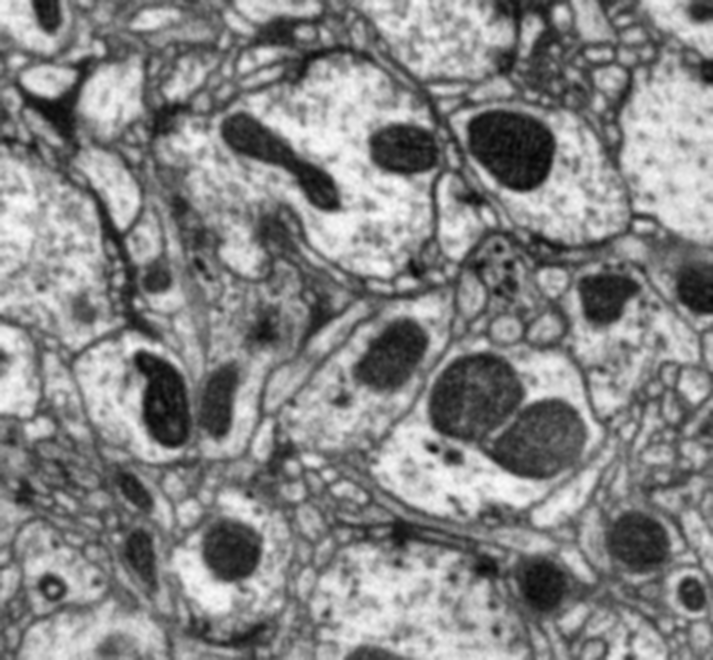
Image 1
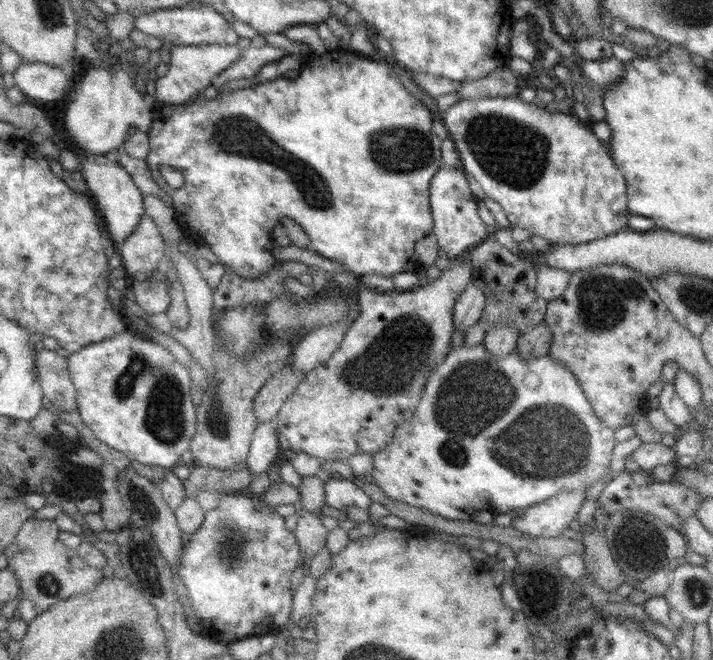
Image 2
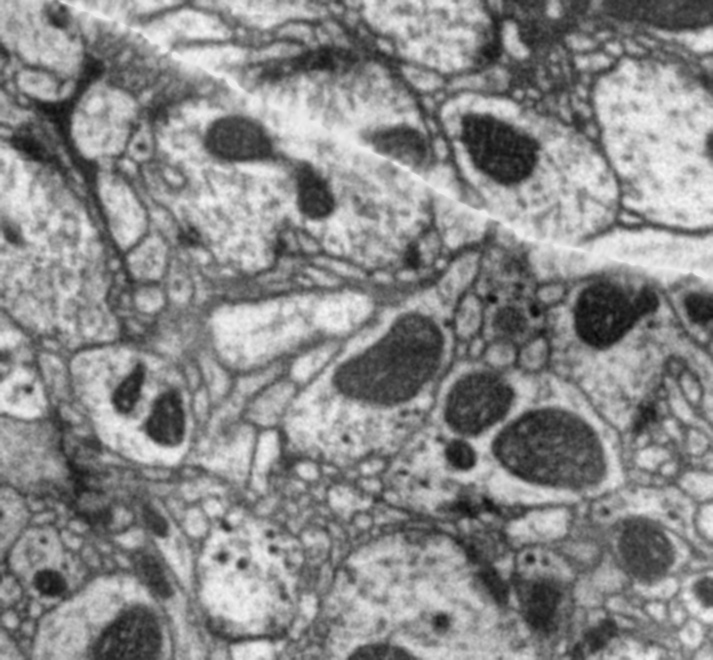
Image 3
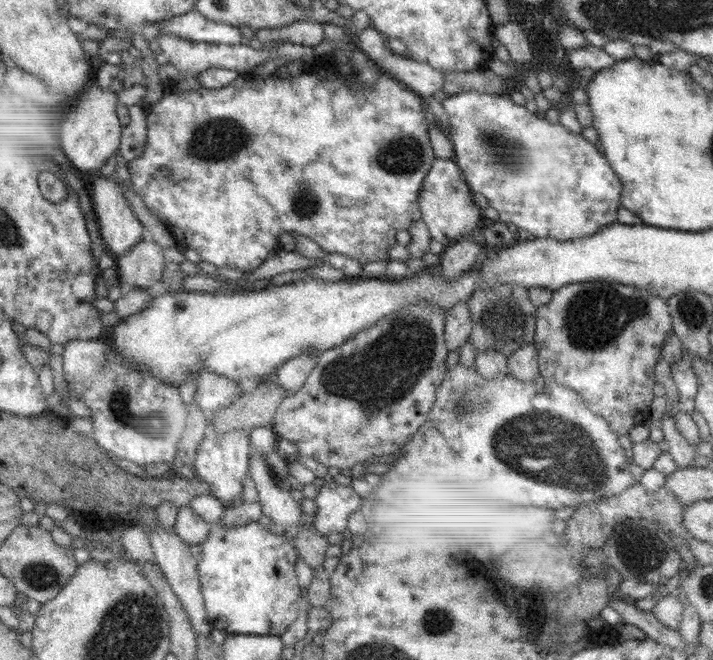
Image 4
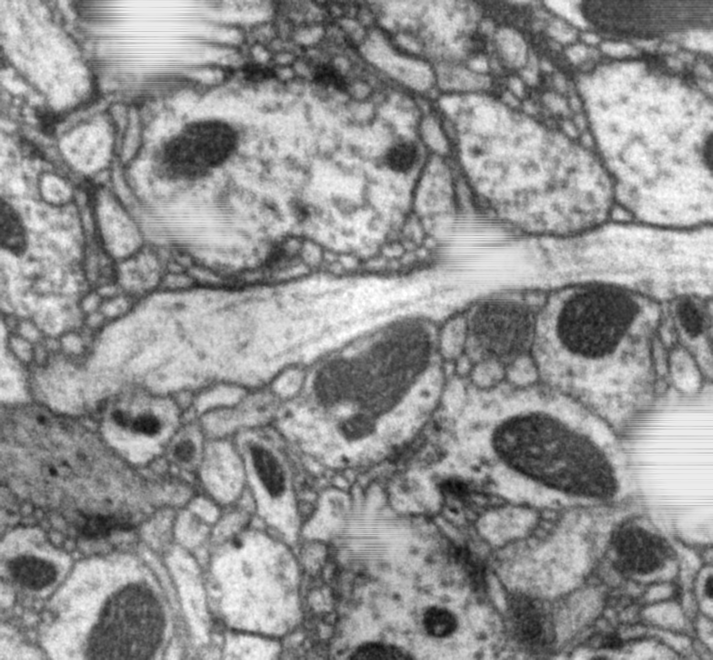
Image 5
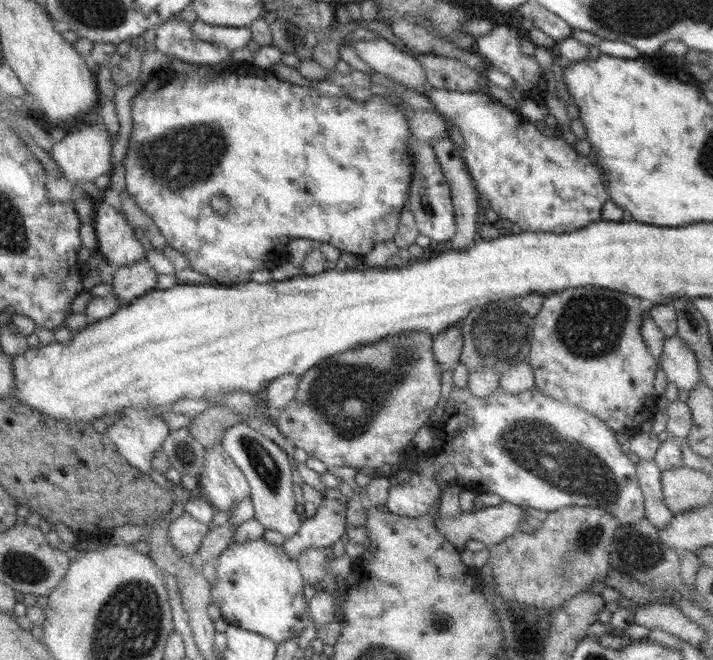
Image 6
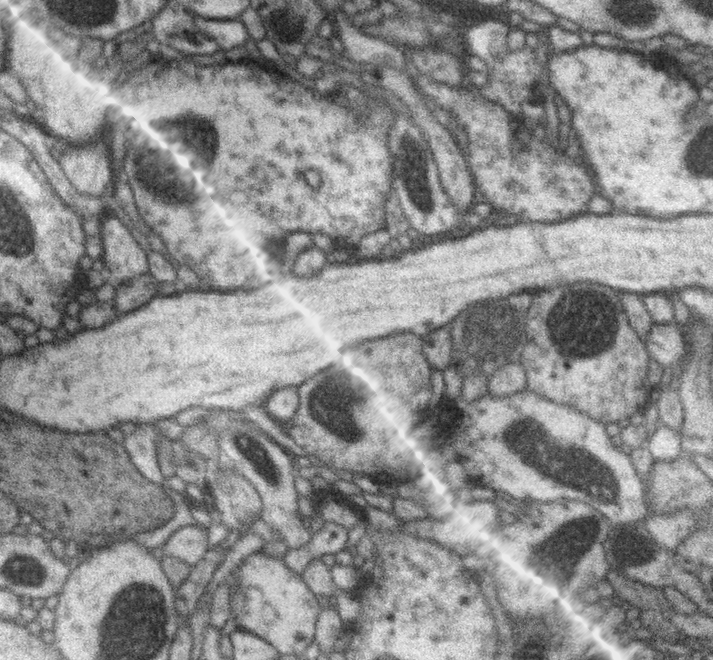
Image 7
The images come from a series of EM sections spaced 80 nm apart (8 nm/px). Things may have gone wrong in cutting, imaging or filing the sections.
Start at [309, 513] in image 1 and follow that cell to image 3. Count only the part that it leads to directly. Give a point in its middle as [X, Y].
[316, 542]

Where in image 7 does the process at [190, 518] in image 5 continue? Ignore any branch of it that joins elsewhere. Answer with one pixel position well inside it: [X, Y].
[189, 544]

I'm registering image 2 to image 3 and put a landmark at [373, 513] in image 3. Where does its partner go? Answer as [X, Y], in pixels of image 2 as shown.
[368, 511]

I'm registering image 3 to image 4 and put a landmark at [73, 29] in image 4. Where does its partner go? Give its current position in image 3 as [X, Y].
[79, 30]

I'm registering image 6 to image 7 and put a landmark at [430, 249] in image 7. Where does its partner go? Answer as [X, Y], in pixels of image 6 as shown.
[436, 255]

